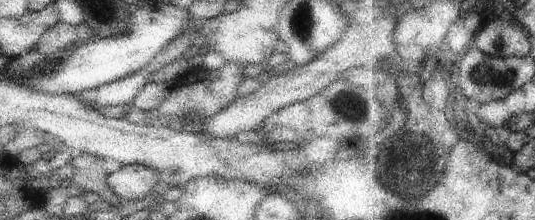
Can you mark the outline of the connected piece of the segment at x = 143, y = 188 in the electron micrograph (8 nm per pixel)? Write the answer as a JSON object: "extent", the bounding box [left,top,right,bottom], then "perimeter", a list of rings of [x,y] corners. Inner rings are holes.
{"extent":[106,164,160,202],"perimeter":[[[129,164],[109,174],[106,181],[121,200],[135,202],[153,196],[160,178],[157,170],[151,166]]]}

